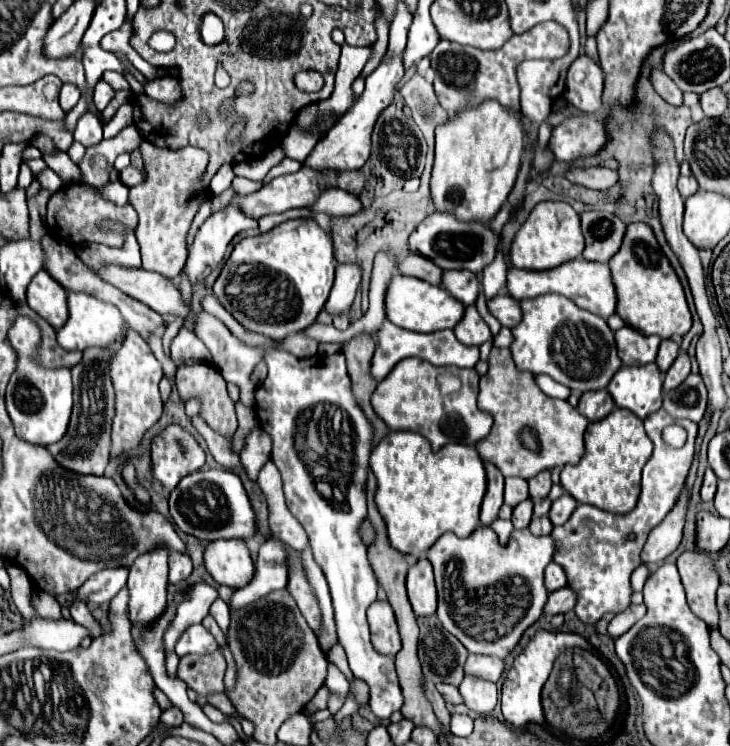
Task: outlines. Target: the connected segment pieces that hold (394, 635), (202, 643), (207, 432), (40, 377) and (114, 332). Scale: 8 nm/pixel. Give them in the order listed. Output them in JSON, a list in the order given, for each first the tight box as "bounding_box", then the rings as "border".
[{"bounding_box":[368,601,402,657],"border":[[[374,601],[368,607],[368,625],[370,625],[370,639],[374,649],[380,655],[390,655],[394,657],[402,643],[400,643],[400,633],[396,629],[396,619],[392,613],[392,607],[388,601]]]},{"bounding_box":[176,625,218,655],"border":[[[188,625],[188,629],[180,635],[180,639],[176,641],[176,653],[178,655],[188,655],[188,653],[212,653],[216,651],[218,645],[214,641],[214,637],[200,625]]]},{"bounding_box":[192,415,240,467],"border":[[[196,415],[196,417],[192,419],[192,425],[194,425],[196,431],[206,439],[212,457],[214,457],[220,465],[224,465],[224,467],[240,467],[238,455],[232,453],[232,449],[230,449],[230,439],[220,437],[218,433],[212,433],[212,429],[208,429],[208,425],[204,425],[204,421],[200,421],[200,415]]]},{"bounding_box":[5,315,72,445],"border":[[[20,315],[12,329],[10,329],[10,341],[12,347],[18,353],[18,369],[10,377],[8,389],[6,389],[5,402],[8,414],[16,435],[24,441],[38,443],[38,445],[52,445],[58,443],[68,429],[70,413],[72,413],[72,379],[70,369],[44,369],[38,363],[34,363],[36,345],[40,343],[40,329],[36,323],[32,323],[28,317]]]},{"bounding_box":[58,293,126,351],"border":[[[68,293],[68,309],[70,317],[66,325],[58,331],[58,345],[64,351],[84,351],[88,347],[102,347],[108,349],[112,343],[124,339],[126,321],[122,319],[120,311],[114,305],[96,301],[96,297],[88,297],[84,293]]]}]

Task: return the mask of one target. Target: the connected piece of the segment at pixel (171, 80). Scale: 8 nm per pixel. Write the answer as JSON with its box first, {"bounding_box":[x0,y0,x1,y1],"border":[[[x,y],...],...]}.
{"bounding_box":[144,77,182,107],"border":[[[160,77],[160,79],[148,81],[144,85],[144,91],[148,97],[152,97],[154,101],[160,101],[168,107],[174,107],[182,97],[180,81],[176,77]]]}

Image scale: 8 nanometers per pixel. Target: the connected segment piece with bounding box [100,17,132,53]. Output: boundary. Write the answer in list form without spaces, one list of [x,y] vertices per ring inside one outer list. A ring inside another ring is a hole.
[[[126,17],[124,25],[120,29],[116,29],[116,31],[112,31],[112,33],[108,33],[108,35],[102,37],[100,47],[108,49],[108,51],[122,51],[124,49],[124,53],[128,53],[130,49],[126,47],[126,39],[130,37],[130,31],[132,31],[132,27],[130,27],[130,21]]]

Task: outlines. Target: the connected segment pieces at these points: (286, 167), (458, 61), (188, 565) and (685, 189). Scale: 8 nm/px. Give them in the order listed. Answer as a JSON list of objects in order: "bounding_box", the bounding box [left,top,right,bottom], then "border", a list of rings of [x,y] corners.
[{"bounding_box":[262,157,302,185],"border":[[[286,157],[280,165],[276,165],[276,167],[272,167],[272,169],[270,169],[270,173],[264,177],[262,185],[268,185],[268,181],[272,181],[272,179],[274,179],[274,177],[278,177],[278,175],[296,173],[300,167],[302,167],[302,163],[298,163],[298,161],[294,161],[294,159],[288,159],[288,157]]]},{"bounding_box":[430,21,570,115],"border":[[[554,21],[540,23],[522,35],[512,35],[504,43],[504,47],[496,51],[482,51],[476,47],[466,47],[442,39],[430,55],[432,69],[436,71],[434,77],[436,97],[450,115],[460,113],[464,109],[476,109],[488,99],[494,99],[508,109],[520,111],[520,89],[516,81],[518,63],[522,63],[524,59],[558,59],[564,57],[568,49],[570,49],[568,31]]]},{"bounding_box":[170,551,192,583],"border":[[[170,551],[170,583],[178,583],[192,573],[192,561],[186,553]]]},{"bounding_box":[678,177,698,199],"border":[[[680,177],[678,179],[678,191],[680,195],[686,199],[690,195],[694,195],[698,191],[698,185],[696,185],[696,179],[694,177]]]}]

